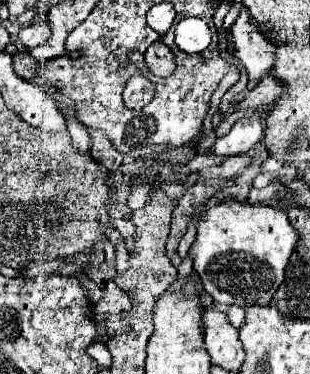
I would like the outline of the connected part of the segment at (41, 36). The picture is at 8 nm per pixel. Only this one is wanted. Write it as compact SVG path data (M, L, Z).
M42 22L42 24L30 24L26 26L22 32L20 32L20 42L26 46L26 48L36 48L36 46L42 46L50 40L52 36L52 30L48 26L48 22Z

